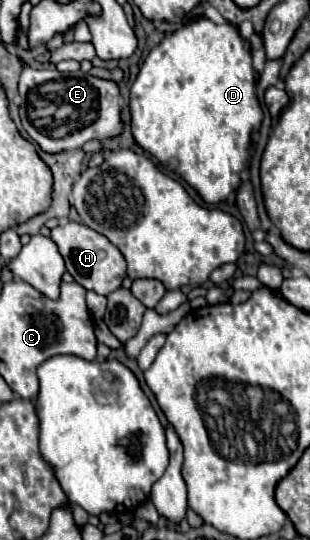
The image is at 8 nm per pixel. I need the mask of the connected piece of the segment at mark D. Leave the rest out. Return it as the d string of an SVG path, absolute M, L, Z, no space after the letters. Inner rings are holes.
M196 16L188 24L184 24L180 30L168 34L158 46L154 46L150 50L148 58L144 60L144 64L142 64L142 68L138 72L136 82L130 88L130 116L132 116L132 134L134 134L134 140L140 144L140 148L150 152L156 160L168 162L170 166L174 166L176 174L180 174L202 196L204 202L218 204L220 200L228 198L228 194L240 186L240 172L242 172L246 156L248 156L248 144L250 144L252 128L258 126L262 122L262 116L264 116L262 108L260 108L260 102L256 98L256 72L254 72L254 66L252 66L252 54L248 52L246 42L240 36L238 28L234 24L230 24L230 22L214 24L206 16Z

